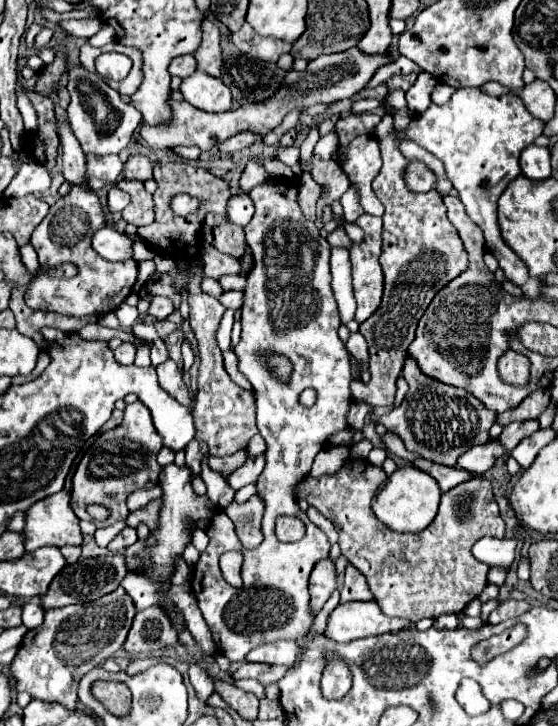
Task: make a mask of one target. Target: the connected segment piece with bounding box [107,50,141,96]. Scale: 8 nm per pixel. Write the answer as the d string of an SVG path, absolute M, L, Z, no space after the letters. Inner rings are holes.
M133 50L133 54L130 56L133 63L133 70L129 72L129 76L123 80L123 82L113 82L113 80L107 80L107 84L117 90L119 94L125 94L125 96L133 96L141 84L141 54L137 50Z

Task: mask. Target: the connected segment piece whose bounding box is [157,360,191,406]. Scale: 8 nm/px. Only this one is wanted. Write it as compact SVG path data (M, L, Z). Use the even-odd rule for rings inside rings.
M167 360L165 364L157 366L157 376L159 376L159 384L165 392L169 392L179 404L191 406L191 398L189 398L185 382L181 378L181 370L177 368L177 364L173 360Z

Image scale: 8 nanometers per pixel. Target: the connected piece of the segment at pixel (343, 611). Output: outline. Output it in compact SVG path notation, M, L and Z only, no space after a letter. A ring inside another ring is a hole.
M373 600L345 602L331 612L327 620L325 636L335 642L351 642L357 638L399 632L405 626L407 626L407 620L385 616Z

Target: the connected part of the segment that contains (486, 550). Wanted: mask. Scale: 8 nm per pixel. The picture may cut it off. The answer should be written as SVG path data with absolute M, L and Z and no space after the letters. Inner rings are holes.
M481 538L473 546L473 556L489 566L505 566L509 568L515 559L515 548L519 538Z

